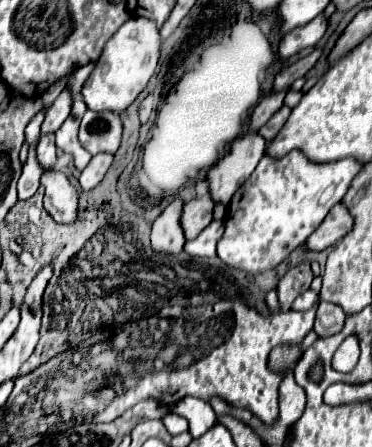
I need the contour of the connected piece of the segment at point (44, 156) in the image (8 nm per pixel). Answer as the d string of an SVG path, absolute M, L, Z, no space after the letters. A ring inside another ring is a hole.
M49 134L49 136L43 136L41 142L37 144L37 162L41 166L43 172L47 170L53 170L55 168L55 134Z

